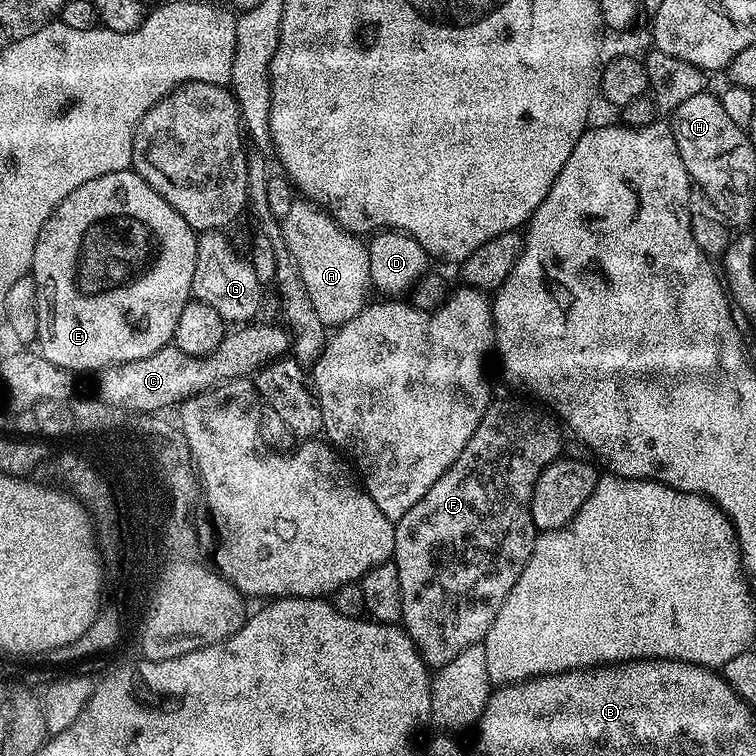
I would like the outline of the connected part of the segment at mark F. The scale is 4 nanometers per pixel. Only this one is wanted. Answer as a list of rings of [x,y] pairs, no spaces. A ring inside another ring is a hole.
[[[493,399],[488,405],[486,414],[482,414],[482,420],[478,422],[478,430],[474,430],[474,434],[470,434],[470,442],[466,442],[462,454],[458,454],[458,458],[454,458],[452,465],[442,474],[442,478],[438,478],[438,482],[434,482],[434,486],[430,486],[430,490],[426,490],[426,494],[422,494],[422,498],[418,502],[414,502],[414,506],[410,506],[410,510],[406,510],[406,514],[402,514],[400,520],[395,521],[391,563],[398,566],[398,586],[402,586],[402,619],[400,622],[429,669],[442,668],[469,646],[483,641],[485,634],[493,625],[498,611],[502,610],[510,590],[514,590],[514,582],[518,582],[518,574],[522,574],[522,570],[530,558],[538,535],[538,530],[534,526],[530,514],[534,482],[538,482],[540,472],[546,470],[546,466],[550,466],[561,455],[561,425],[547,411],[536,408],[531,408],[528,404],[519,404],[516,400]]]

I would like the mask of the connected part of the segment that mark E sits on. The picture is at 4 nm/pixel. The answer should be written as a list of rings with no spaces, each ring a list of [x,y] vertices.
[[[131,170],[90,178],[66,194],[42,226],[34,246],[30,274],[38,290],[35,343],[40,355],[73,374],[96,374],[111,364],[150,358],[150,354],[169,347],[182,306],[193,299],[196,238],[186,218]]]

